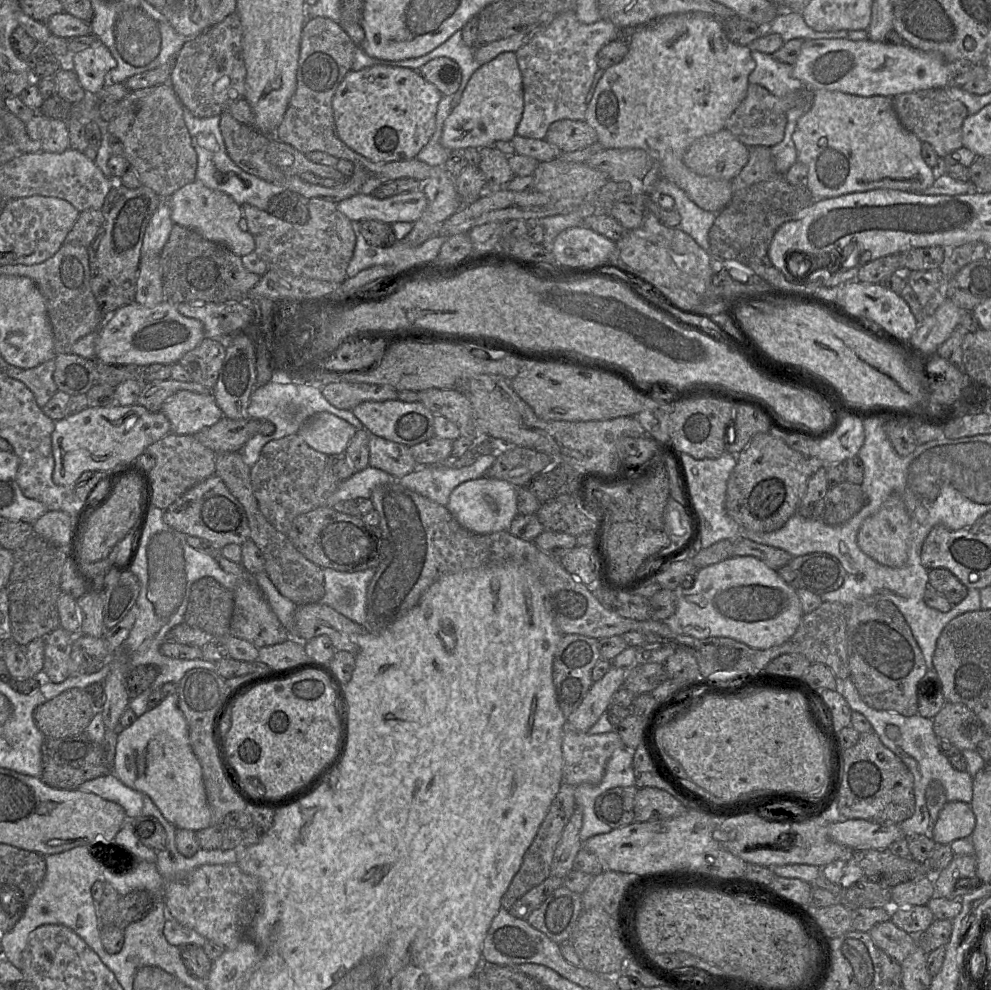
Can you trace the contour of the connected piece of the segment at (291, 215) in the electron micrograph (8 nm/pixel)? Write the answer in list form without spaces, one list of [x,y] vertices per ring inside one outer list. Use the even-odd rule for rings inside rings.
[[[285,190],[270,198],[267,212],[288,223],[306,223],[309,217],[308,200],[296,192]]]

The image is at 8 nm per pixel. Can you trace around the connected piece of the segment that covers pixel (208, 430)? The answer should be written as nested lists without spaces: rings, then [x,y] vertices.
[[[223,416],[217,423],[205,427],[194,437],[215,453],[240,451],[247,441],[256,434],[271,435],[273,423],[255,418],[230,419]]]

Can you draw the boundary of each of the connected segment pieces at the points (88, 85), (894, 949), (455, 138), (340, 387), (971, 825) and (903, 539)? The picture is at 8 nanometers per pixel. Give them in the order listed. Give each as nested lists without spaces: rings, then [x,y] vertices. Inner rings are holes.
[[[100,40],[70,58],[70,67],[87,94],[95,94],[102,89],[105,76],[116,64],[110,50]]]
[[[891,920],[875,925],[869,934],[878,948],[900,964],[918,947],[916,936],[900,929]]]
[[[503,52],[473,73],[459,104],[452,109],[444,124],[441,144],[452,151],[494,146],[497,141],[511,142],[523,110],[523,81],[516,53]]]
[[[334,382],[321,386],[323,396],[338,409],[352,411],[366,401],[383,402],[397,400],[393,386],[368,383]]]
[[[946,802],[932,827],[930,837],[937,845],[970,838],[975,828],[975,815],[968,803]]]
[[[891,493],[880,509],[862,522],[857,535],[857,544],[867,556],[876,562],[899,568],[907,561],[909,534],[910,517],[905,503],[899,493]]]

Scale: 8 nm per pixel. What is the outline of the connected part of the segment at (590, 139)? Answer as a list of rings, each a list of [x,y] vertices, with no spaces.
[[[562,119],[553,122],[545,139],[560,152],[574,152],[598,141],[598,134],[585,120]]]

